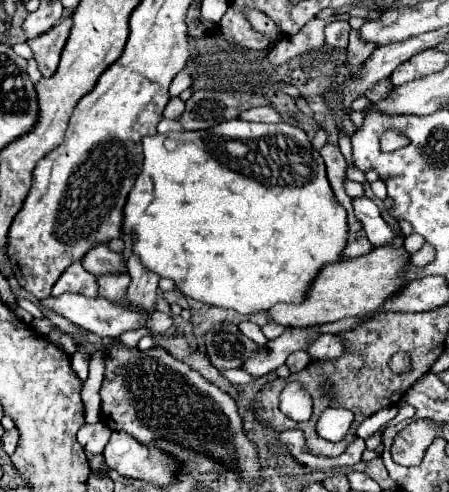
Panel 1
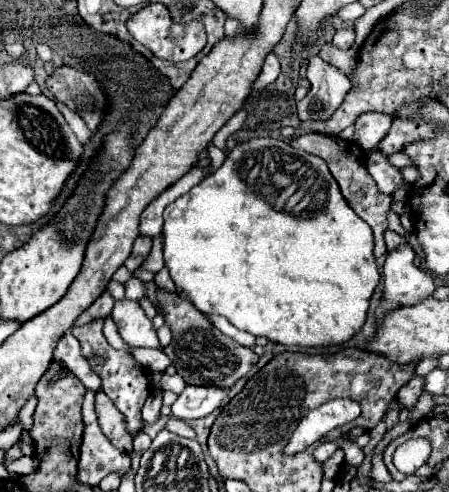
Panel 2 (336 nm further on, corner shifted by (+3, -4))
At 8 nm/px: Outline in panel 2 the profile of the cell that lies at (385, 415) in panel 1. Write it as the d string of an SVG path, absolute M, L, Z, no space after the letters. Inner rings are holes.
M322 442L322 444L314 450L314 460L318 460L320 464L324 464L324 462L334 454L334 450L336 450L336 444L332 444L332 442Z

